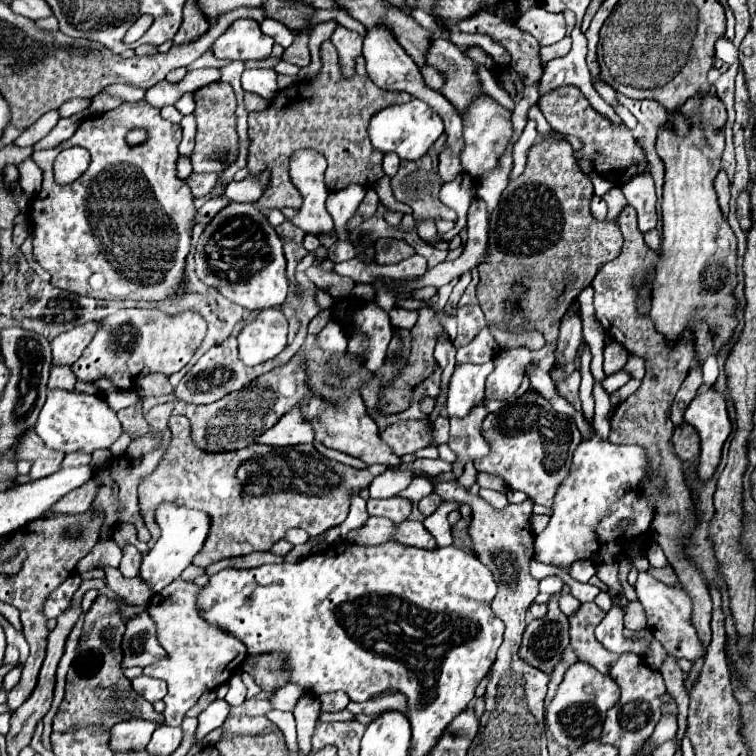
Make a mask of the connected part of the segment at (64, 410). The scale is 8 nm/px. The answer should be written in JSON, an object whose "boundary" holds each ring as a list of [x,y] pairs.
{"boundary":[[[49,390],[47,402],[39,414],[35,432],[49,448],[61,450],[65,454],[69,452],[91,454],[97,448],[109,448],[109,444],[113,444],[121,436],[121,424],[119,424],[117,414],[109,410],[107,402],[99,396]]]}

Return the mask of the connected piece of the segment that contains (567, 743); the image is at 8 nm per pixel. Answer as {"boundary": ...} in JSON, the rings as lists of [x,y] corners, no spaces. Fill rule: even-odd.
{"boundary":[[[587,662],[573,664],[567,670],[557,696],[547,708],[547,724],[553,738],[571,752],[589,740],[599,740],[605,714],[613,704],[617,704],[617,700],[619,700],[619,686],[615,684],[615,680],[601,674]]]}

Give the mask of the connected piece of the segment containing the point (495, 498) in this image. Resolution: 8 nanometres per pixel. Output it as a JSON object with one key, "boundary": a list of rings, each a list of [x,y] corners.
{"boundary":[[[481,488],[479,490],[479,496],[483,498],[483,500],[487,500],[493,508],[497,508],[497,510],[501,510],[501,508],[505,508],[509,502],[507,502],[507,496],[505,494],[501,494],[501,492],[495,492],[495,490],[487,490],[487,488]]]}

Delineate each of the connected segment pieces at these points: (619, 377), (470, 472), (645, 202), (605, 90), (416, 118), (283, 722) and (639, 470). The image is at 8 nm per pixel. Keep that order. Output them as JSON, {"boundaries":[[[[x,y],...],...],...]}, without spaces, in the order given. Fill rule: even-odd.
{"boundaries":[[[[619,370],[617,374],[607,376],[607,378],[603,380],[603,388],[605,388],[607,394],[613,394],[613,392],[619,390],[621,386],[625,386],[629,380],[631,380],[631,374],[629,374],[627,370]]],[[[469,461],[464,468],[463,474],[458,478],[458,484],[469,490],[470,487],[476,483],[477,470],[475,469],[473,461]]],[[[633,176],[621,187],[629,205],[637,212],[638,228],[645,234],[654,229],[658,216],[656,212],[657,196],[654,181],[651,176]]],[[[593,80],[593,86],[595,86],[595,90],[601,94],[601,98],[609,104],[609,106],[617,106],[619,104],[619,100],[617,100],[617,92],[611,88],[611,86],[607,86],[607,84],[603,84],[601,80]]],[[[411,98],[407,104],[395,104],[373,116],[369,124],[369,138],[381,152],[395,152],[403,160],[419,160],[443,134],[443,120],[419,98]]],[[[269,710],[265,714],[283,734],[285,734],[286,744],[289,744],[291,750],[297,750],[297,740],[295,740],[295,718],[291,712],[283,710]]],[[[585,348],[581,354],[581,414],[587,424],[591,424],[591,438],[581,436],[581,444],[575,448],[571,472],[559,486],[551,506],[551,520],[547,528],[535,536],[535,558],[549,566],[569,566],[577,558],[593,556],[597,578],[609,586],[611,598],[619,598],[617,604],[625,612],[629,600],[619,582],[619,564],[621,560],[633,564],[639,556],[647,558],[643,532],[649,532],[655,508],[645,498],[645,482],[653,480],[653,470],[643,448],[615,446],[597,436],[593,428],[593,376],[589,372],[589,362],[591,352]],[[623,520],[629,520],[625,530],[621,530]]]]}

